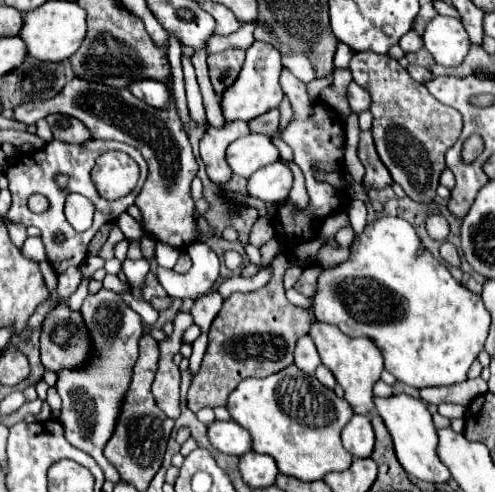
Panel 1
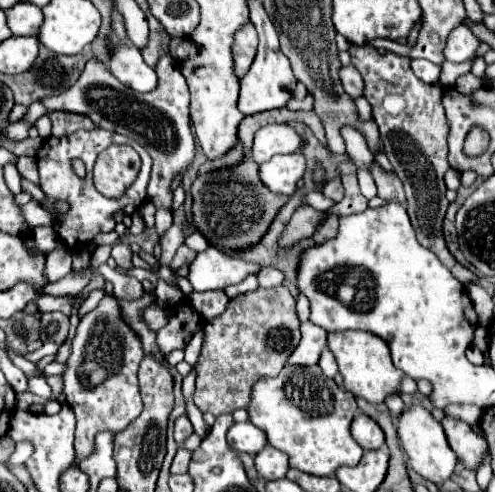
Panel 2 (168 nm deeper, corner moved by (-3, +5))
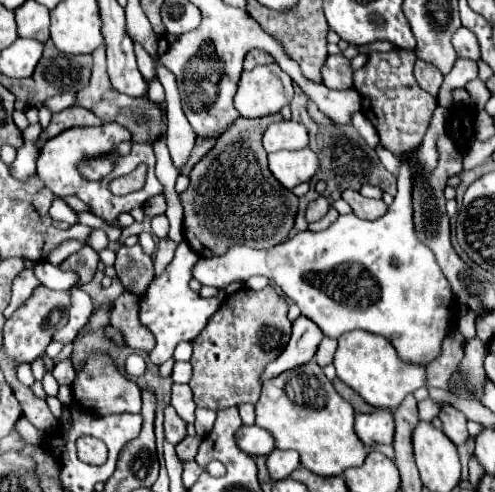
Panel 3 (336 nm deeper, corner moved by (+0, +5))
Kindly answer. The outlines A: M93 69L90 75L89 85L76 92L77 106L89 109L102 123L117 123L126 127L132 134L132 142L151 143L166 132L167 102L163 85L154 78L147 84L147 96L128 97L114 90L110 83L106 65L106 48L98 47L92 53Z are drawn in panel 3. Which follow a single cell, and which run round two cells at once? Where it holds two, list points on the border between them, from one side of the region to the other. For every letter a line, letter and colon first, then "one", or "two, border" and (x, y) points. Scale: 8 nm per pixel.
A: two, border (146, 96), (159, 107), (162, 119), (165, 122)

